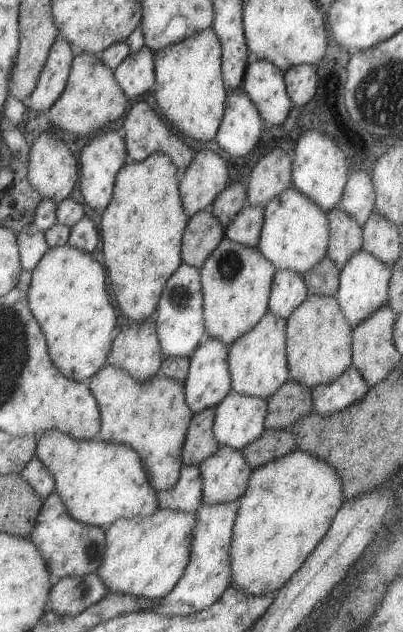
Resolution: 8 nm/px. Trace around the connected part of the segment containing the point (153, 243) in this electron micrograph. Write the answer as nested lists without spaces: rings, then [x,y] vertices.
[[[153,152],[144,160],[129,160],[117,172],[111,203],[101,216],[101,238],[106,272],[111,281],[111,293],[117,307],[130,322],[142,322],[156,310],[165,283],[170,275],[184,262],[182,258],[182,237],[190,218],[182,204],[178,189],[180,172],[168,155]]]

